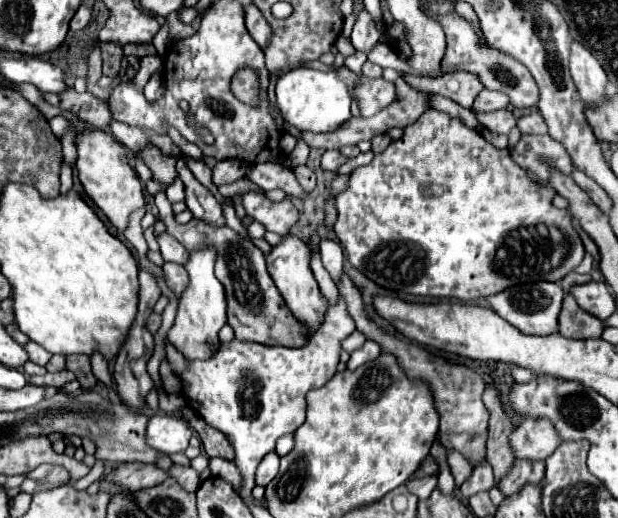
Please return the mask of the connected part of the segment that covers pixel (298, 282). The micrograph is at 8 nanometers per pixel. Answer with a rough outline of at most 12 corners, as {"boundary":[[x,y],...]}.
{"boundary":[[287,232],[267,254],[289,310],[311,330],[327,302],[313,278],[309,246]]}

